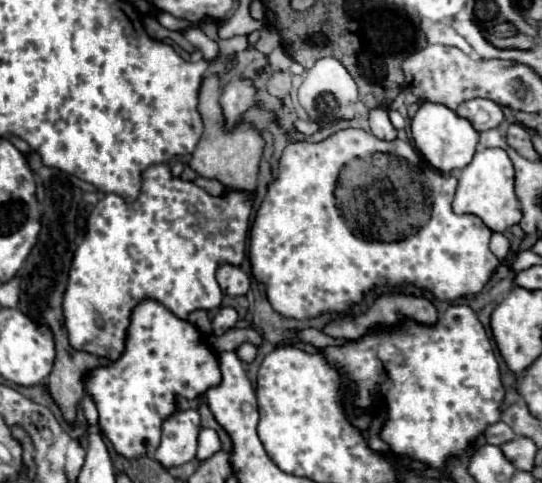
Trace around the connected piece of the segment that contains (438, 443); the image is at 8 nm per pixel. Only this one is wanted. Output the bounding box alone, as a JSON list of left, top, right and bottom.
[323,305,505,467]

